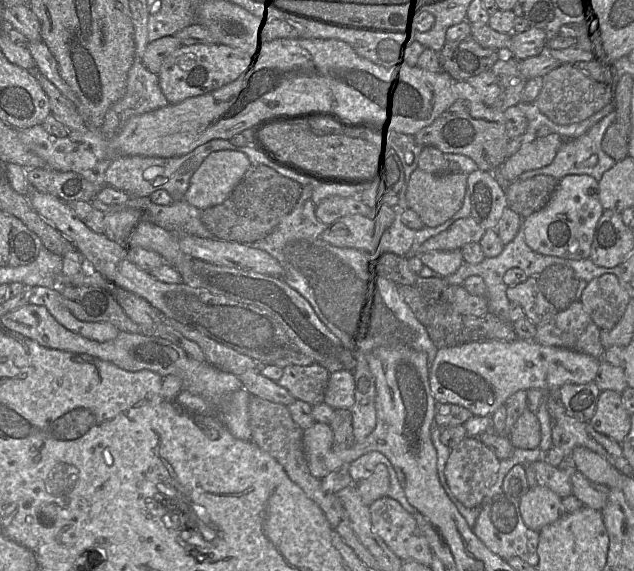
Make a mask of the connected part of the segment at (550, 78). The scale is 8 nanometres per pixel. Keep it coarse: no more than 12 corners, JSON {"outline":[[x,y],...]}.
{"outline":[[558,63],[533,104],[559,125],[611,103],[612,68]]}

